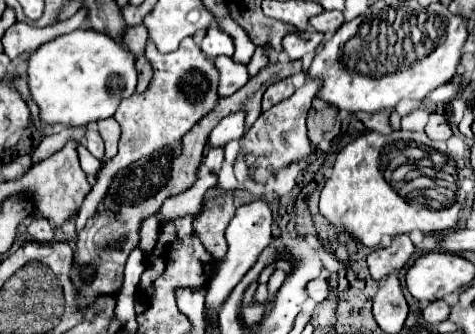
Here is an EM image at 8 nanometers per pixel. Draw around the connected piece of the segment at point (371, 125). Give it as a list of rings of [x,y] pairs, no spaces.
[[[381,111],[381,113],[373,113],[373,115],[357,115],[365,127],[369,131],[379,131],[379,133],[389,133],[393,131],[391,123],[389,123],[389,113],[387,111]]]

